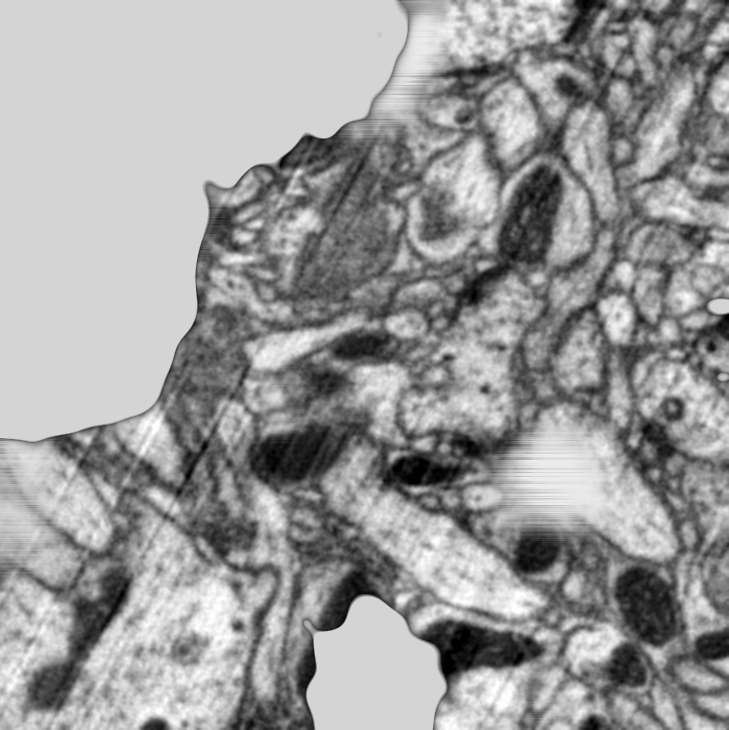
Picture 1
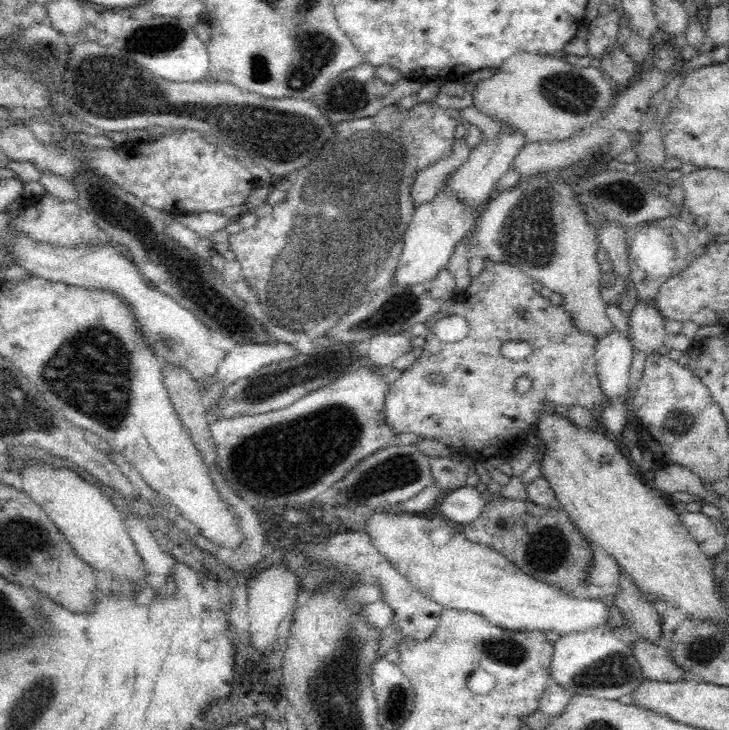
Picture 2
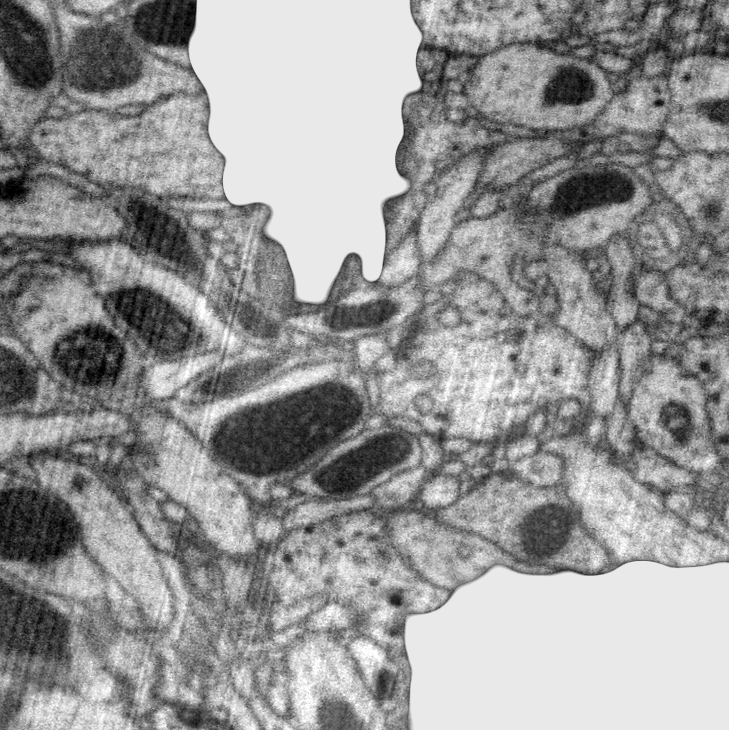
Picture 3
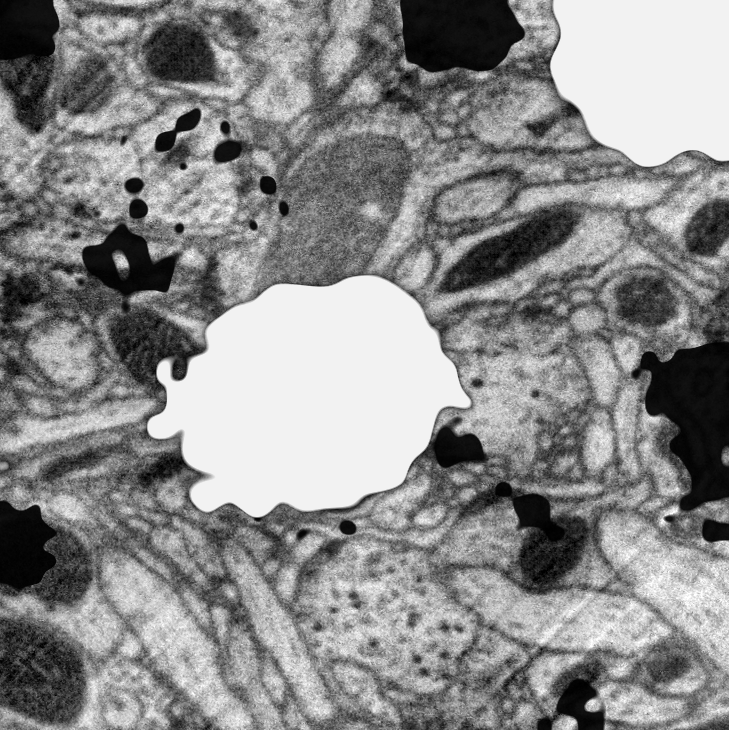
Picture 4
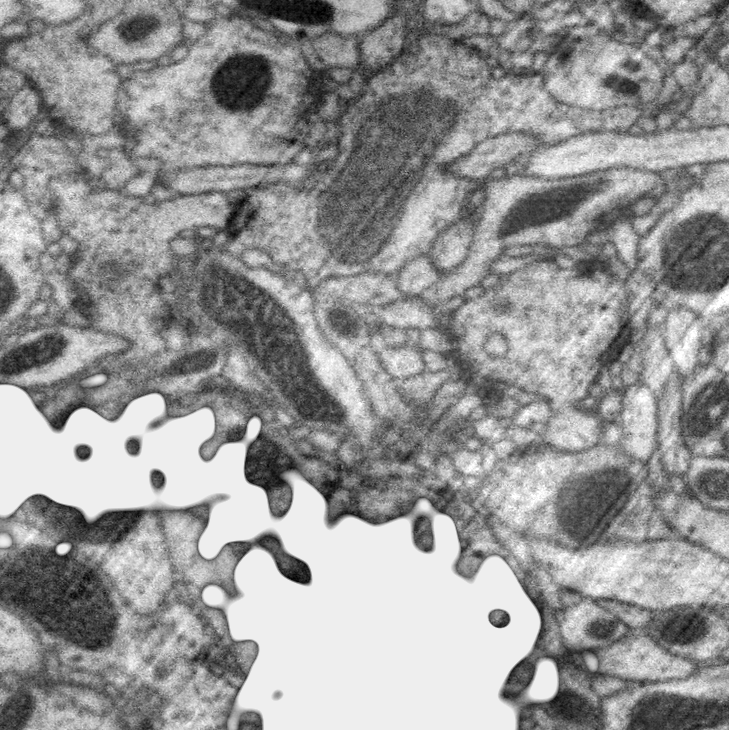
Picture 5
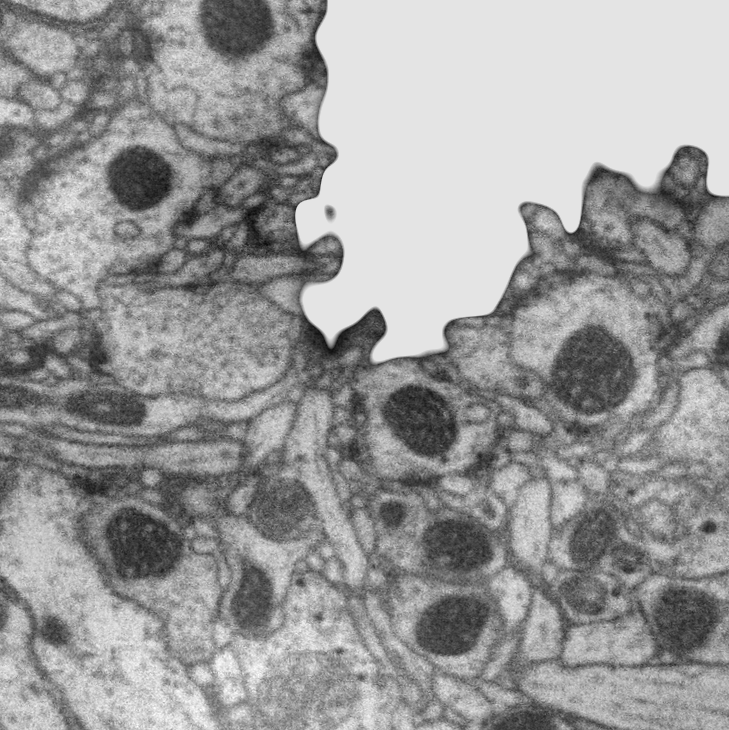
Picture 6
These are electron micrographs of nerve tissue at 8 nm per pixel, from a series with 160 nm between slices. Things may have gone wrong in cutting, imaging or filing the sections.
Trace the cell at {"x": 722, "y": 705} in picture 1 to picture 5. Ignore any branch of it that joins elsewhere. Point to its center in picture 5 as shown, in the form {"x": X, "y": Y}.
{"x": 640, "y": 660}

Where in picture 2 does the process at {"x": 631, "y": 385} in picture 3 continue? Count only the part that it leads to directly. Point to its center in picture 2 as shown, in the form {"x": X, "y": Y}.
{"x": 646, "y": 325}

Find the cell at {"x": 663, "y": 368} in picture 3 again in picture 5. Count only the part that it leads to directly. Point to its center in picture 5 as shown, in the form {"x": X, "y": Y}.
{"x": 715, "y": 422}

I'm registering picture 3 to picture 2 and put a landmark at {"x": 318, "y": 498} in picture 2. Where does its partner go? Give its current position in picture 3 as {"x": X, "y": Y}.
{"x": 314, "y": 477}

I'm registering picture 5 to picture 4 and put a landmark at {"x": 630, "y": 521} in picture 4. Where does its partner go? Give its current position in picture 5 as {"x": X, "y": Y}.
{"x": 675, "y": 472}

